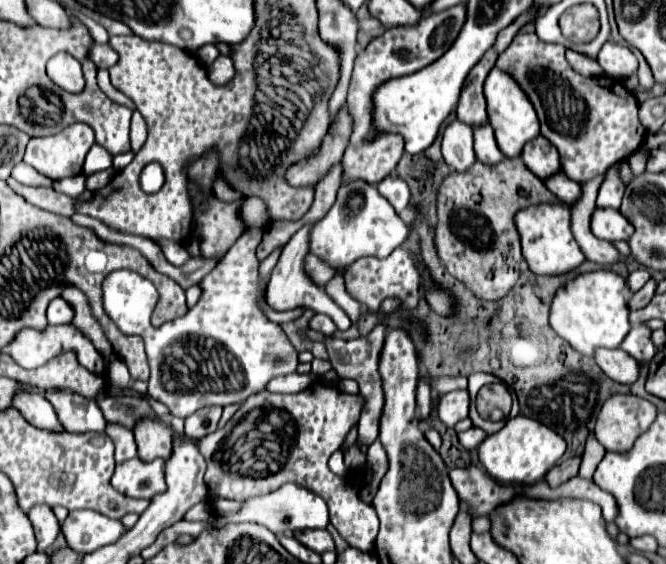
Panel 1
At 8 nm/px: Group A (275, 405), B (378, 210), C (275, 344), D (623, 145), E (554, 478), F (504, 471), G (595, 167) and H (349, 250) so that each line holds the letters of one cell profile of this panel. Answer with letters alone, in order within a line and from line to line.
A
B H
C
D G
E
F

